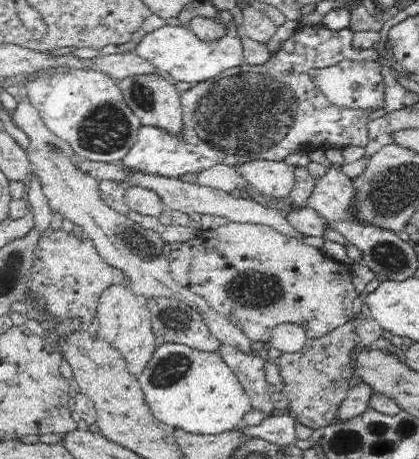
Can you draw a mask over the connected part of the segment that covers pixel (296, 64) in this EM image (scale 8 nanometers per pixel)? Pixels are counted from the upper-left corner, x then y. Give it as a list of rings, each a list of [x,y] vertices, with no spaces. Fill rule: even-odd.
[[[299,23],[293,35],[282,41],[279,49],[267,62],[259,65],[242,63],[181,91],[183,127],[176,134],[171,134],[169,130],[157,126],[142,125],[136,143],[129,154],[123,157],[121,165],[133,171],[177,178],[179,175],[194,176],[219,163],[235,168],[249,161],[284,161],[288,155],[301,151],[327,153],[331,149],[342,151],[348,146],[366,148],[369,144],[367,123],[370,121],[369,115],[374,113],[375,109],[360,111],[335,106],[311,83],[311,74],[315,69],[333,67],[343,61],[378,61],[377,47],[357,48],[353,46],[353,37],[355,30],[351,28],[335,30],[323,25],[301,26]]]

